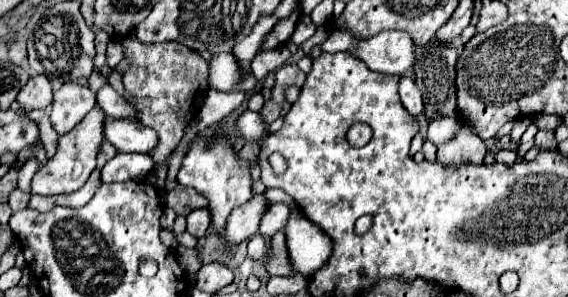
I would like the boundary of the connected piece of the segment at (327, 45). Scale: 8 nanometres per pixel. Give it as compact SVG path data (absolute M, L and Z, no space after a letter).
M334 30L320 48L322 52L346 52L348 46L354 46L356 42L358 38L348 34L348 30Z

